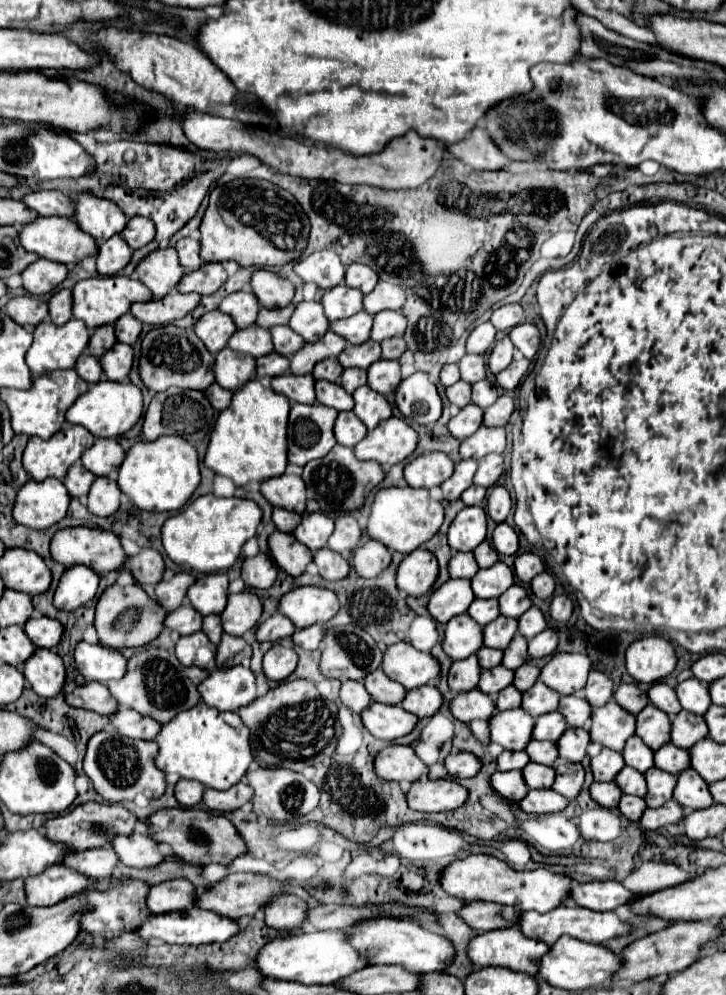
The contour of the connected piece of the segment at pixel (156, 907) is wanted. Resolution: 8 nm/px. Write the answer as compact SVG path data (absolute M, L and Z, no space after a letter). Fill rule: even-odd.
M175 878L151 886L151 892L147 896L147 906L155 914L165 914L173 910L187 910L195 906L195 900L197 900L195 886L187 878Z

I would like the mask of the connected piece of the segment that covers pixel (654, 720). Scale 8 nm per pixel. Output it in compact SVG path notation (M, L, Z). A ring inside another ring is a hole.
M649 704L637 714L637 730L635 730L635 734L651 750L659 750L663 744L667 744L671 740L671 720L663 710Z

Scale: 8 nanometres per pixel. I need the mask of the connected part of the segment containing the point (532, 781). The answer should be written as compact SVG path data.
M529 762L523 768L523 776L525 776L527 786L535 790L549 790L555 782L555 770L537 762Z

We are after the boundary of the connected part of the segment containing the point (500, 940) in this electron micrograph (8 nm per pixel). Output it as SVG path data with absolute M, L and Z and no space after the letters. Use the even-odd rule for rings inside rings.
M517 926L513 928L505 928L505 930L491 930L491 932L483 932L477 938L471 940L469 944L469 958L477 968L483 966L507 966L515 972L527 972L531 976L537 974L539 970L539 960L549 952L551 948L545 942L539 942L535 938L525 936Z

